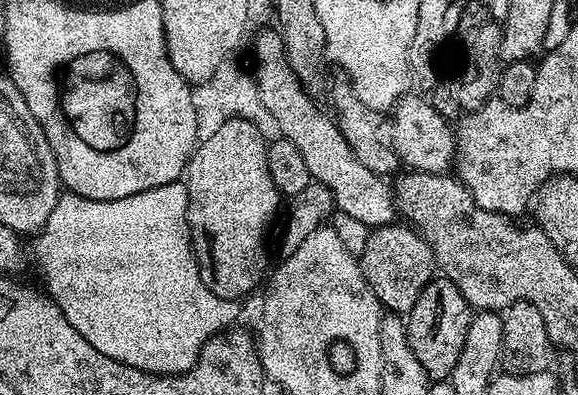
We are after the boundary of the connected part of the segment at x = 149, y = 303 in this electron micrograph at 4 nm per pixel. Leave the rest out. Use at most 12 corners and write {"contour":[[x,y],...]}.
{"contour":[[184,182],[65,190],[32,237],[99,354],[182,376],[232,325]]}

